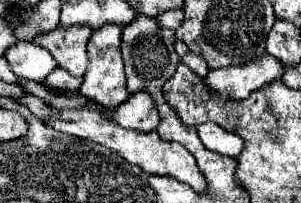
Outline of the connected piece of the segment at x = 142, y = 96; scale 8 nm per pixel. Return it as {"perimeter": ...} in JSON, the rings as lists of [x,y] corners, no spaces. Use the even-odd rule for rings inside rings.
{"perimeter":[[[138,91],[130,95],[126,103],[116,107],[114,111],[114,121],[120,123],[122,127],[128,129],[138,129],[138,131],[152,131],[158,127],[158,109],[146,91]]]}

